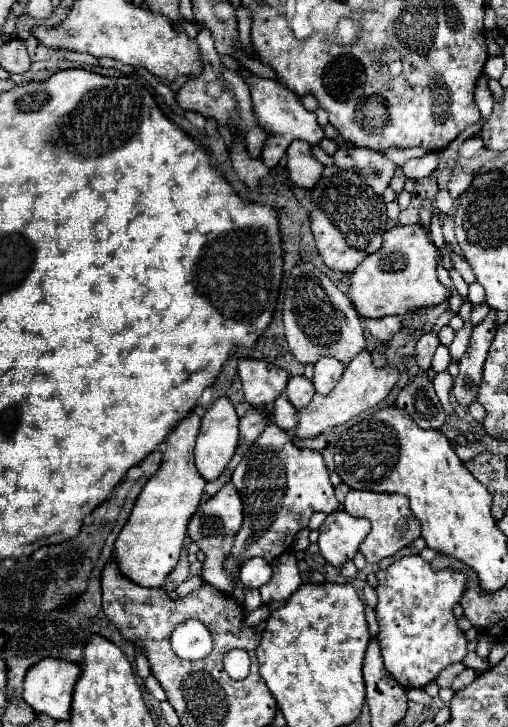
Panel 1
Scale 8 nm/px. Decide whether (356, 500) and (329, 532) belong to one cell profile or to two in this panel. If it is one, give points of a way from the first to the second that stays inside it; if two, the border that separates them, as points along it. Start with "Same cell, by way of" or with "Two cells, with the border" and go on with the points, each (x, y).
Two cells, with the border (341, 508), (345, 509), (345, 512), (348, 512), (351, 516), (366, 518), (372, 524), (371, 533), (361, 544), (360, 552)

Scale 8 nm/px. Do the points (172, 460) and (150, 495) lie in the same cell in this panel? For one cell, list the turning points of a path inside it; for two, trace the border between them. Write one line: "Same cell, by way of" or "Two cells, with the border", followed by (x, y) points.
Same cell, by way of (166, 478)

